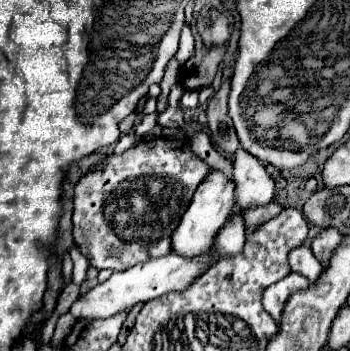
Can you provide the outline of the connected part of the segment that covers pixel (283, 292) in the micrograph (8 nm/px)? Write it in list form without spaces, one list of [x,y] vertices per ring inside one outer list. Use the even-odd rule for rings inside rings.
[[[289,273],[287,277],[283,277],[279,283],[267,287],[267,291],[263,293],[263,307],[269,311],[269,315],[279,323],[281,319],[281,309],[283,303],[287,303],[287,299],[295,293],[301,291],[303,287],[309,287],[309,279],[299,275],[299,273]]]

